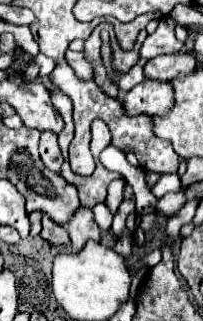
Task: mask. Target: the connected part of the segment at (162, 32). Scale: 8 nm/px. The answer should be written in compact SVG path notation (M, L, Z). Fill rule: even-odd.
M164 17L164 19L160 19L158 29L152 35L148 35L148 39L144 41L144 45L140 49L140 57L154 59L158 55L180 53L180 51L184 51L184 43L178 41L174 35L174 19Z

